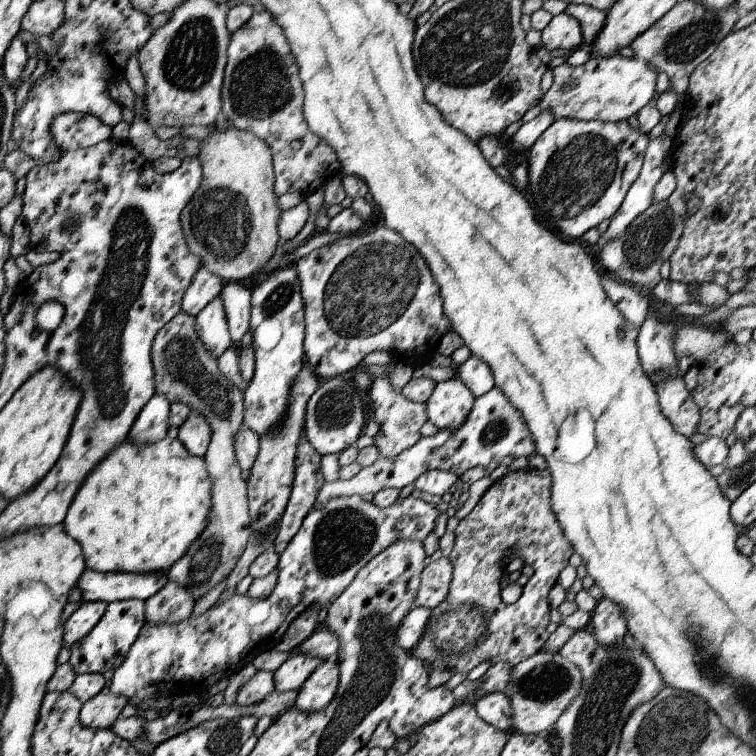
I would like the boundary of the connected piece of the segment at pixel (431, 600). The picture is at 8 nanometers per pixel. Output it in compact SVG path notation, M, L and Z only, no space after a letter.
M442 557L424 567L421 574L420 590L416 594L414 607L436 608L448 596L453 577L453 564L449 557Z

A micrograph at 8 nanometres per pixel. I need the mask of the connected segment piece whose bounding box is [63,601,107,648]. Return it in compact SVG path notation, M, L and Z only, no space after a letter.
M84 601L74 610L71 616L64 622L63 640L64 646L70 648L78 640L86 637L86 634L100 622L107 604L102 601Z

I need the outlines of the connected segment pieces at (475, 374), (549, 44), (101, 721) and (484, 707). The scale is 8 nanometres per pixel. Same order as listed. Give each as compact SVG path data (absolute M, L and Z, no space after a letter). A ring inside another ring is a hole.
M471 355L464 364L456 366L457 377L470 388L475 398L490 392L495 386L492 370L480 358Z
M565 12L553 16L541 33L542 47L551 53L557 50L567 50L571 53L583 46L580 23Z
M109 690L100 692L88 702L83 703L80 722L88 728L111 728L114 720L120 718L122 708L130 702L126 696L118 696Z
M492 692L484 694L474 708L478 716L498 730L512 732L512 704L506 694L501 692Z

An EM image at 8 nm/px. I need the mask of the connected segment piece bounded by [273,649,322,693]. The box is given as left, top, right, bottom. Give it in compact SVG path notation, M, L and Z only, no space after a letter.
M292 650L290 658L273 672L274 688L278 692L299 690L308 680L308 676L322 664L321 658L306 656L306 654L295 650Z

